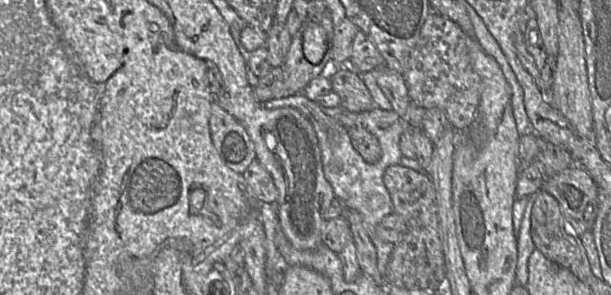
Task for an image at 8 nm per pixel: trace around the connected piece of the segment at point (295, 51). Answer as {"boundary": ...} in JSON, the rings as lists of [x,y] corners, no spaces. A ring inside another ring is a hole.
{"boundary":[[[302,31],[292,37],[291,45],[283,62],[287,77],[291,80],[291,87],[295,93],[302,93],[308,83],[319,75],[329,75],[336,68],[332,59],[332,49],[326,41],[323,56],[320,62],[313,64],[303,54]]]}

